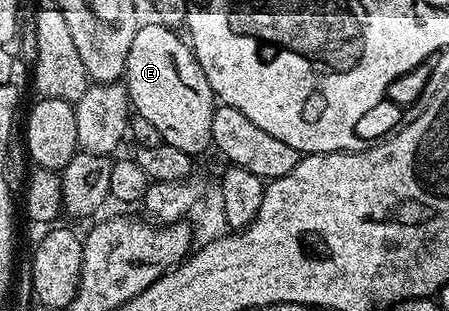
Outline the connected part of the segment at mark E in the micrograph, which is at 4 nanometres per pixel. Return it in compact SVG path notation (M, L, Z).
M156 22L142 23L131 41L131 50L127 54L123 83L129 92L129 103L136 115L147 118L155 130L159 130L164 143L175 146L175 150L183 150L189 156L200 157L200 152L210 151L213 135L211 134L211 118L215 107L215 97L203 70L199 66L197 56L192 47L184 39L177 37L172 28Z

